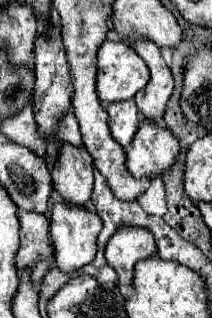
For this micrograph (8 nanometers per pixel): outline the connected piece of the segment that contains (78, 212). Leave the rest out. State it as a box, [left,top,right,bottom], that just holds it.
[51,200,101,274]

